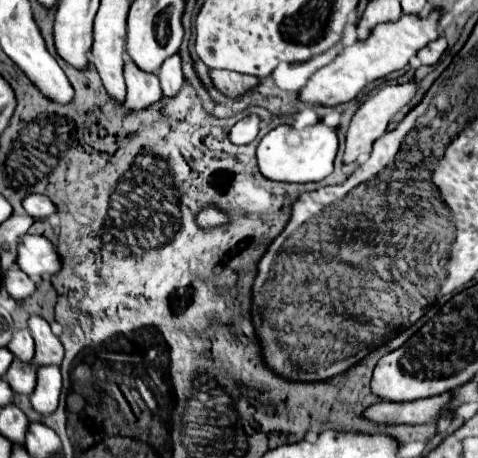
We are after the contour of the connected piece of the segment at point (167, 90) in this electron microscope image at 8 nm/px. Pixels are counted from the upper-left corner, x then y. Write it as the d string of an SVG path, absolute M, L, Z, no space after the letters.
M178 52L164 60L164 64L160 66L158 76L160 76L160 84L162 84L164 96L176 96L176 92L178 92L178 90L182 88L182 84L184 84L182 58L180 58Z

